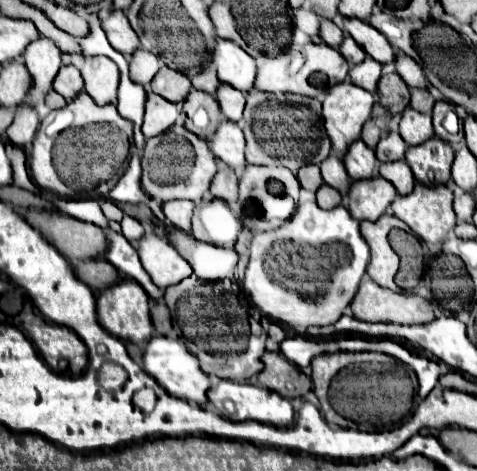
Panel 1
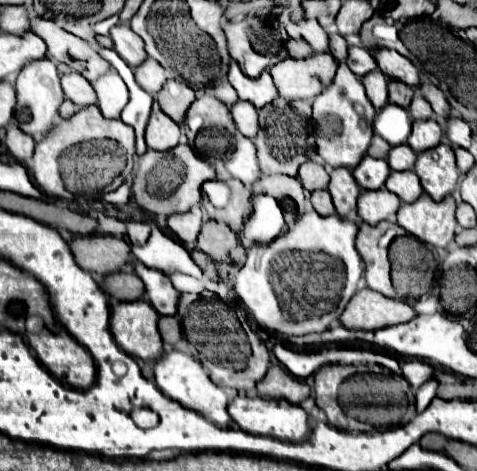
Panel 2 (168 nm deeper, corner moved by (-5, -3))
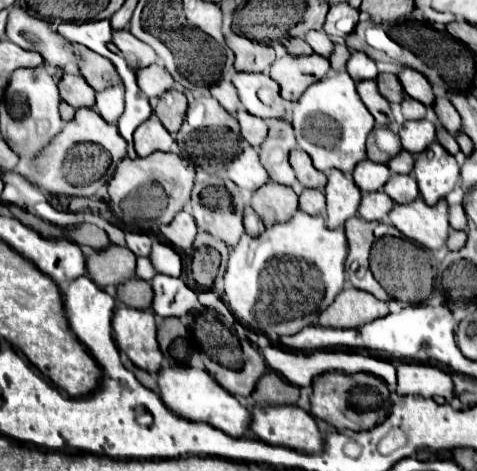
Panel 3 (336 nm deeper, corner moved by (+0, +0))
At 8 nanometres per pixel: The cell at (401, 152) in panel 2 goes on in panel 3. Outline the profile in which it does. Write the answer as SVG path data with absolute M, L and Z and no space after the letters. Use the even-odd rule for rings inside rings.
M402 150L398 154L398 158L392 158L392 162L388 162L388 168L394 172L394 174L410 174L412 168L414 168L414 158L410 152Z

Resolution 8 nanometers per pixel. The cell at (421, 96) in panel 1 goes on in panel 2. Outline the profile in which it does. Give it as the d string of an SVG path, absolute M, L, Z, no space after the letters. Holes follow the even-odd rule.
M417 91L413 101L411 101L411 107L409 107L409 113L413 119L433 119L433 109L429 105L429 101L425 101L421 97L421 93Z

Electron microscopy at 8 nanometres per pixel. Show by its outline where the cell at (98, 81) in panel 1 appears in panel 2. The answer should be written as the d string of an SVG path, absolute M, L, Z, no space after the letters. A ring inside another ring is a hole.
M109 69L105 75L101 75L97 81L91 83L91 87L97 93L97 105L101 113L109 119L117 119L121 115L121 109L127 105L129 93L115 69Z

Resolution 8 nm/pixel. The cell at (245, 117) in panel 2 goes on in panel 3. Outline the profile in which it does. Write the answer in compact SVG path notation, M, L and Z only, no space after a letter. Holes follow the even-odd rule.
M240 110L236 118L238 118L240 128L242 128L242 138L248 144L252 144L254 148L260 148L262 142L264 142L264 138L266 138L266 134L268 134L266 122L260 120L260 118L256 118L256 116L252 116L252 114L248 114L246 110Z

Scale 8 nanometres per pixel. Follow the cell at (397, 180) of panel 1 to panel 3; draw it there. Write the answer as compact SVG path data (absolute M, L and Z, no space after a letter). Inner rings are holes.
M394 174L388 180L388 184L384 186L384 192L398 204L408 204L408 202L416 200L418 194L420 194L416 180L412 176L404 176L404 174L402 176Z

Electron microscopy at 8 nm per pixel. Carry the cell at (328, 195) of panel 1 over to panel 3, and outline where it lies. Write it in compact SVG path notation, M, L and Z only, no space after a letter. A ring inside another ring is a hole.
M304 190L300 194L300 210L310 214L310 216L324 216L326 210L326 200L320 190Z

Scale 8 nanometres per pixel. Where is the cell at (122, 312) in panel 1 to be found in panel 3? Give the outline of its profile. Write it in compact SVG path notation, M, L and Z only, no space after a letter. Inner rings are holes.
M120 306L112 318L112 330L116 344L120 352L124 352L134 366L158 374L162 368L162 352L156 342L156 322L154 322L154 312L152 310L132 310L128 306Z

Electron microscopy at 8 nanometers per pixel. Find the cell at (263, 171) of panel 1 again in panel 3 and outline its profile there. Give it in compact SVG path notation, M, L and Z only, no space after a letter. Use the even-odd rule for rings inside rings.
M270 182L270 184L262 186L260 190L256 190L252 200L254 200L254 206L256 206L258 212L272 210L274 222L286 222L298 210L296 192L288 186L276 184L276 182Z

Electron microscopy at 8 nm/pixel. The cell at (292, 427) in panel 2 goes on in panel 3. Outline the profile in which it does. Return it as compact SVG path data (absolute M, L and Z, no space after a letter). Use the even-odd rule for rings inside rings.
M298 406L254 408L250 430L266 444L296 452L318 454L324 448L316 420Z

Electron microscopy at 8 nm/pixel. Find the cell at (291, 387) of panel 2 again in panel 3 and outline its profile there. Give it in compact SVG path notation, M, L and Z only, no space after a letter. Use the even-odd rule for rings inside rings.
M266 372L260 378L260 382L256 384L256 390L252 392L252 398L258 406L296 404L298 398L300 398L300 388L288 384L276 372Z

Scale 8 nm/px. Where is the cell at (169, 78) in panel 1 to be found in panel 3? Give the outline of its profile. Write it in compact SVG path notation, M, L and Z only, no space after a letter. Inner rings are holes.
M172 90L164 96L158 98L156 106L154 106L154 112L156 116L160 118L162 126L172 134L176 136L182 122L184 122L184 114L186 114L186 96L178 90Z

